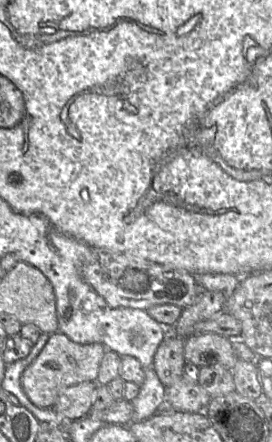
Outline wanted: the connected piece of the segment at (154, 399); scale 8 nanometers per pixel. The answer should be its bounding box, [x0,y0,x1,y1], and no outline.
[130,367,166,423]

